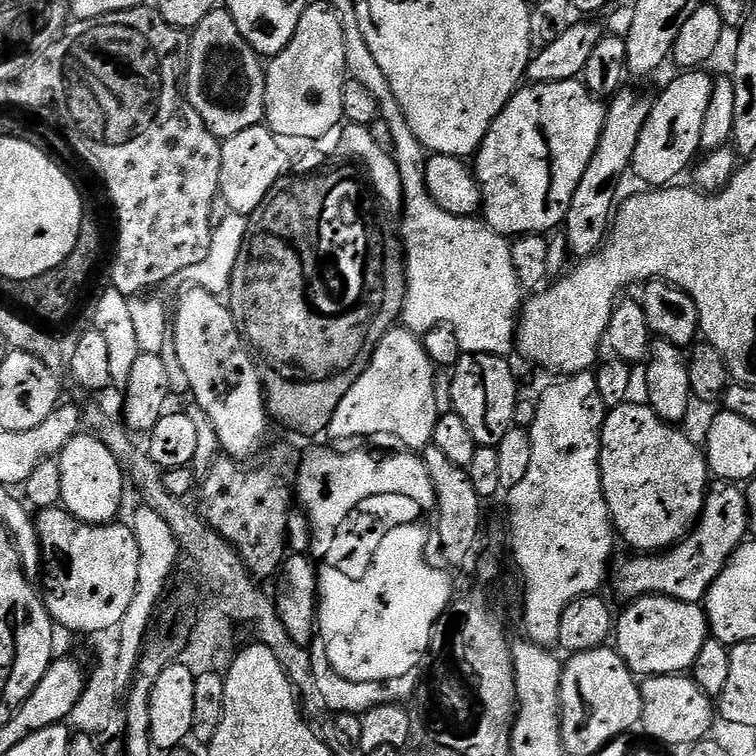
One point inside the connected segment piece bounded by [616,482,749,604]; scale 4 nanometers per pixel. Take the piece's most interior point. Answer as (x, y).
(685, 572)

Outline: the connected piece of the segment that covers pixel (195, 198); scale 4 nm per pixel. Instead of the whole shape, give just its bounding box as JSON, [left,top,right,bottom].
[3,7,222,298]

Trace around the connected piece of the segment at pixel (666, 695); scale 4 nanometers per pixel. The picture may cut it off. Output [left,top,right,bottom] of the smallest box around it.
[640,674,714,746]

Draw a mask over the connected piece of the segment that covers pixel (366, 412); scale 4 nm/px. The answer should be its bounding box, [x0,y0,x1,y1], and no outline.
[327,326,440,450]

